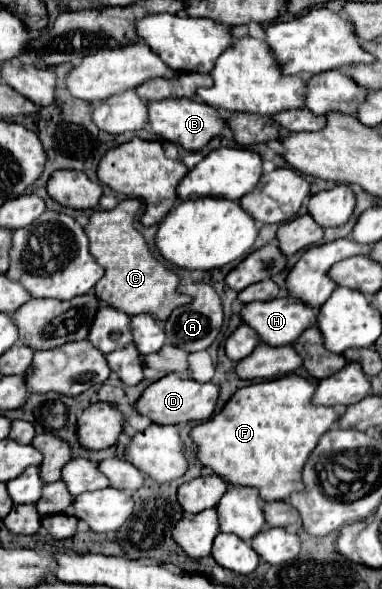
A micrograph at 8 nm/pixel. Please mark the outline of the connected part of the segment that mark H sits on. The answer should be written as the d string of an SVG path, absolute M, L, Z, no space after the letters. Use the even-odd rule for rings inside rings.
M294 297L252 301L242 307L240 319L250 325L266 345L292 345L316 321L316 311Z

